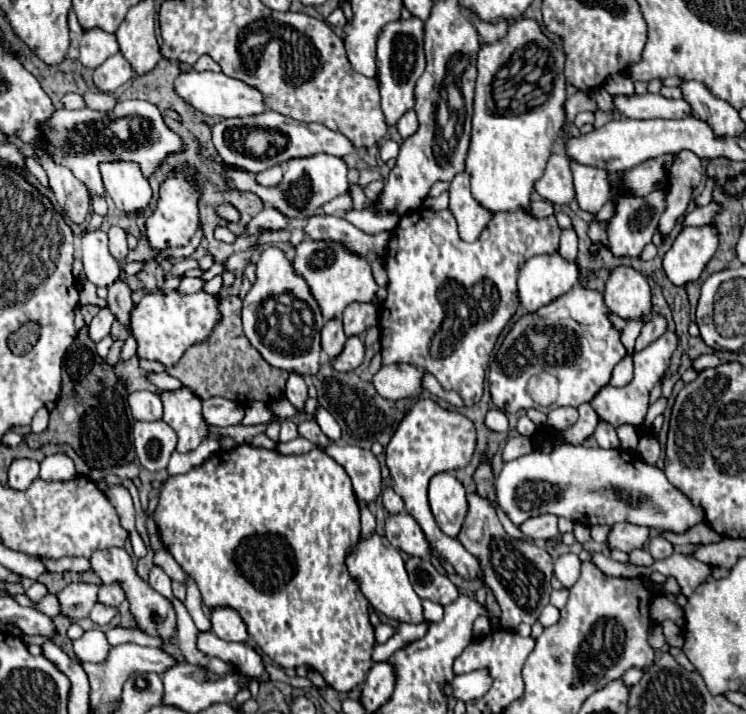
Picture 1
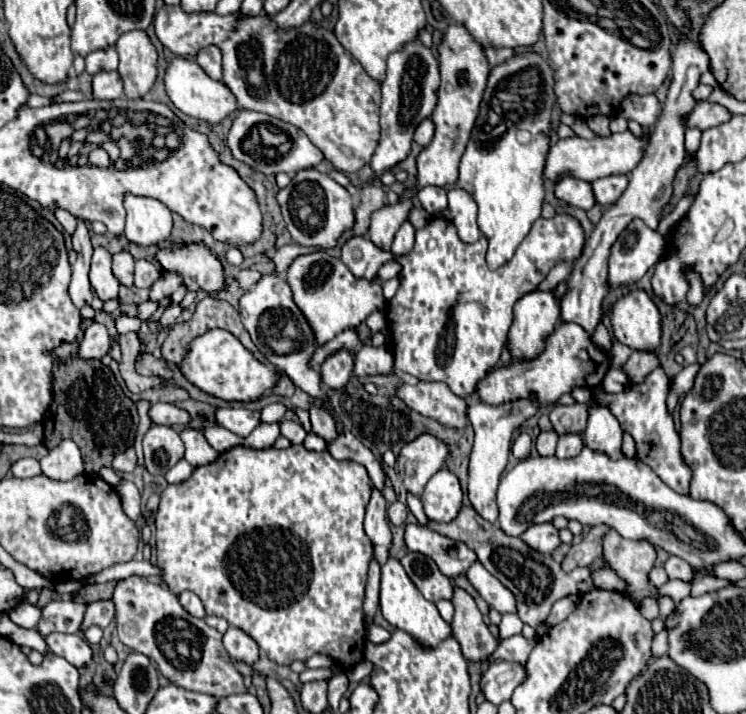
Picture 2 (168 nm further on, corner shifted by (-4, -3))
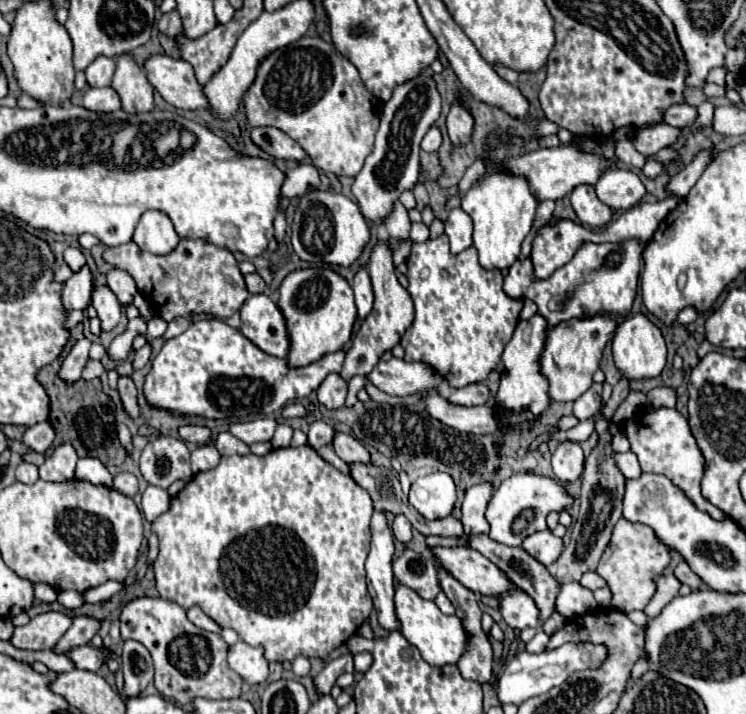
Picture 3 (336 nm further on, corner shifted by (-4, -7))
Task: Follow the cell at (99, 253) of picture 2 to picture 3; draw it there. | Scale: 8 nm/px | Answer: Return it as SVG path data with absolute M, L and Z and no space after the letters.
M107 286L95 288L91 304L95 306L97 316L101 320L101 330L111 332L119 324L119 318L121 318L121 306L119 306L115 294Z

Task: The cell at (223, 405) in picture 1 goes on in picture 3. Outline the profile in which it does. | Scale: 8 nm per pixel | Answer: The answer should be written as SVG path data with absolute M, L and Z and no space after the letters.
M267 416L267 418L259 418L259 420L251 420L251 422L231 424L231 434L251 446L255 442L271 442L275 428L277 428L275 418Z

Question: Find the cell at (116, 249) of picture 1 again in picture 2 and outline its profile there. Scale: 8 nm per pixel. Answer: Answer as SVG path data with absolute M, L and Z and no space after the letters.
M121 250L121 252L113 254L113 274L125 286L133 284L133 262L135 260L127 250Z

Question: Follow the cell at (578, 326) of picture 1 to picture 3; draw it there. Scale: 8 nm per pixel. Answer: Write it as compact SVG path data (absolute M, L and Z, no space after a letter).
M467 384L463 388L453 390L449 396L451 404L457 406L479 406L489 400L489 388L485 384Z

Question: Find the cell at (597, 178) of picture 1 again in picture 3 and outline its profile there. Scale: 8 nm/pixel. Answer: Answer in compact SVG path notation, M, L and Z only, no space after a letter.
M611 166L601 174L595 190L599 200L615 210L627 210L639 204L645 196L645 186L641 184L639 176L631 170L623 170L617 166Z

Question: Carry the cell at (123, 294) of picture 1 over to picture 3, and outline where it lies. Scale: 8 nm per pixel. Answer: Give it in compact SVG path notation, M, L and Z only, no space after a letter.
M121 376L119 378L119 388L117 388L119 396L121 396L121 402L123 402L123 410L125 414L135 420L139 416L139 406L137 406L137 390L135 390L135 384L131 382L131 378L127 376Z

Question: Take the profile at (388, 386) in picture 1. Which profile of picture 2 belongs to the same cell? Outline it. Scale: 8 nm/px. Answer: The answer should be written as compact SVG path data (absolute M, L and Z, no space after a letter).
M403 382L397 388L397 398L401 398L409 408L417 410L419 414L439 420L445 426L463 428L467 424L467 402L463 398L457 398L445 382Z

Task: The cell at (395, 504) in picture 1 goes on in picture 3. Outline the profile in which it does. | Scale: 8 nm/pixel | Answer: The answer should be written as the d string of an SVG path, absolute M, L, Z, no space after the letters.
M403 514L395 516L395 522L393 522L393 532L395 532L395 538L397 538L399 542L403 542L403 544L411 542L411 522L409 522Z

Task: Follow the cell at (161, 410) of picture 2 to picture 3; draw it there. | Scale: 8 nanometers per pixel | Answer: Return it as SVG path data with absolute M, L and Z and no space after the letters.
M183 426L179 430L179 434L185 442L193 442L193 444L201 444L201 446L207 446L207 444L213 442L211 430L205 428L205 426Z

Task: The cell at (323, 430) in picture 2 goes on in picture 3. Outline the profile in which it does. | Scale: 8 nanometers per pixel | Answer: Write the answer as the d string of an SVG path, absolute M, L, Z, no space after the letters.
M337 432L337 438L333 440L333 450L347 464L371 464L369 450L359 440L343 432Z

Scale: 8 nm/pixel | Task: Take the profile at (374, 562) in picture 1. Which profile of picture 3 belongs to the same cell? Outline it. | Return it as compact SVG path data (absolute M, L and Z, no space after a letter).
M401 584L395 590L395 608L397 608L397 618L401 622L401 634L421 652L421 656L431 666L441 668L441 666L459 662L459 658L467 648L467 638L469 638L461 618L457 618L455 614L453 616L441 614L435 602L423 600L415 590L409 590Z

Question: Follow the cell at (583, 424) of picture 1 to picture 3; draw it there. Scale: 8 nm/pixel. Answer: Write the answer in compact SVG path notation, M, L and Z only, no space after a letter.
M561 442L553 452L553 472L563 484L573 484L583 472L583 450L577 442Z

